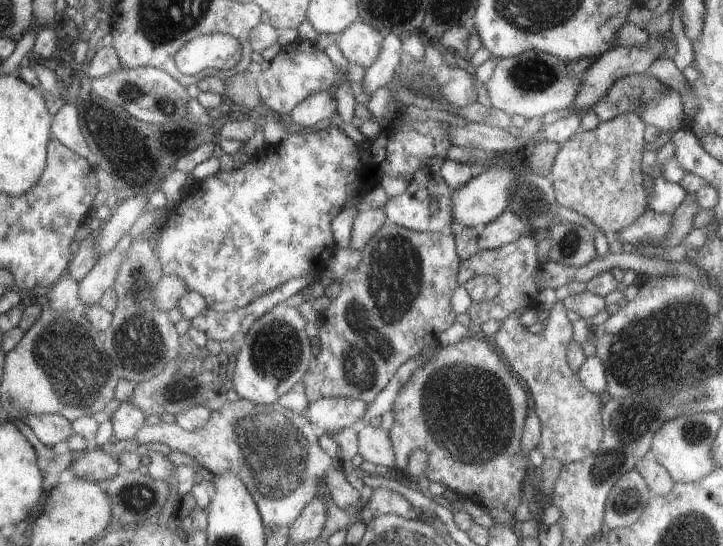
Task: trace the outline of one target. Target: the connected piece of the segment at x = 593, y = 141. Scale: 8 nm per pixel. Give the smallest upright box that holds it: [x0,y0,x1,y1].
[547,112,646,239]

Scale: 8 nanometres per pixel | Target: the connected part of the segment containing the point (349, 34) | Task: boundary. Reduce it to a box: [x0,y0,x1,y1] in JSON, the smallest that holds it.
[333,20,383,68]

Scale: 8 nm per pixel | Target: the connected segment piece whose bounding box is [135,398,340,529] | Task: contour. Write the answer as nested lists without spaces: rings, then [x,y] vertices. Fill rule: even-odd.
[[[248,399],[229,401],[213,411],[211,420],[199,430],[188,431],[179,424],[145,424],[135,436],[140,444],[161,442],[172,451],[185,452],[211,477],[235,472],[255,497],[267,528],[289,527],[314,496],[324,491],[319,482],[338,460],[329,458],[318,445],[318,432],[302,414],[286,410],[278,401],[261,405]]]

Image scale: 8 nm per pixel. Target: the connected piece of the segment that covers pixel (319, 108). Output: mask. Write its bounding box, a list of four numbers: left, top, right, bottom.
[285,91,336,130]

